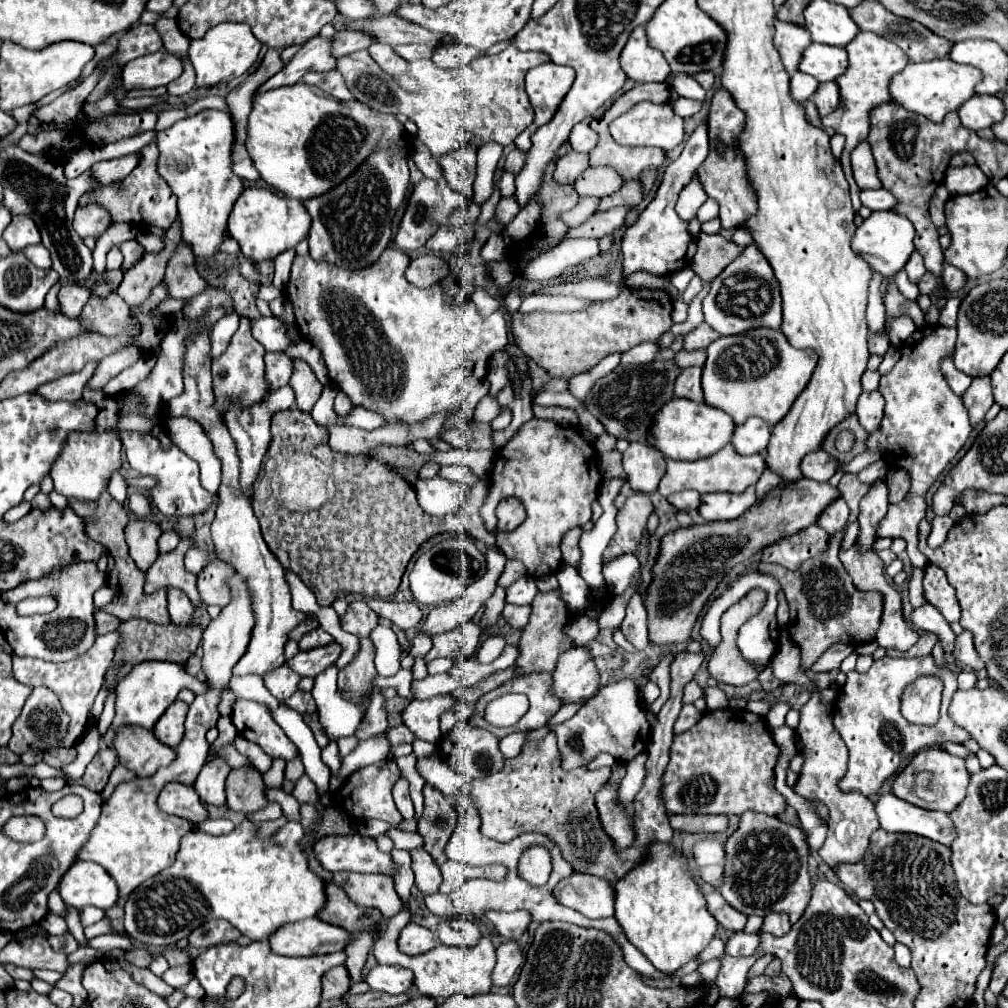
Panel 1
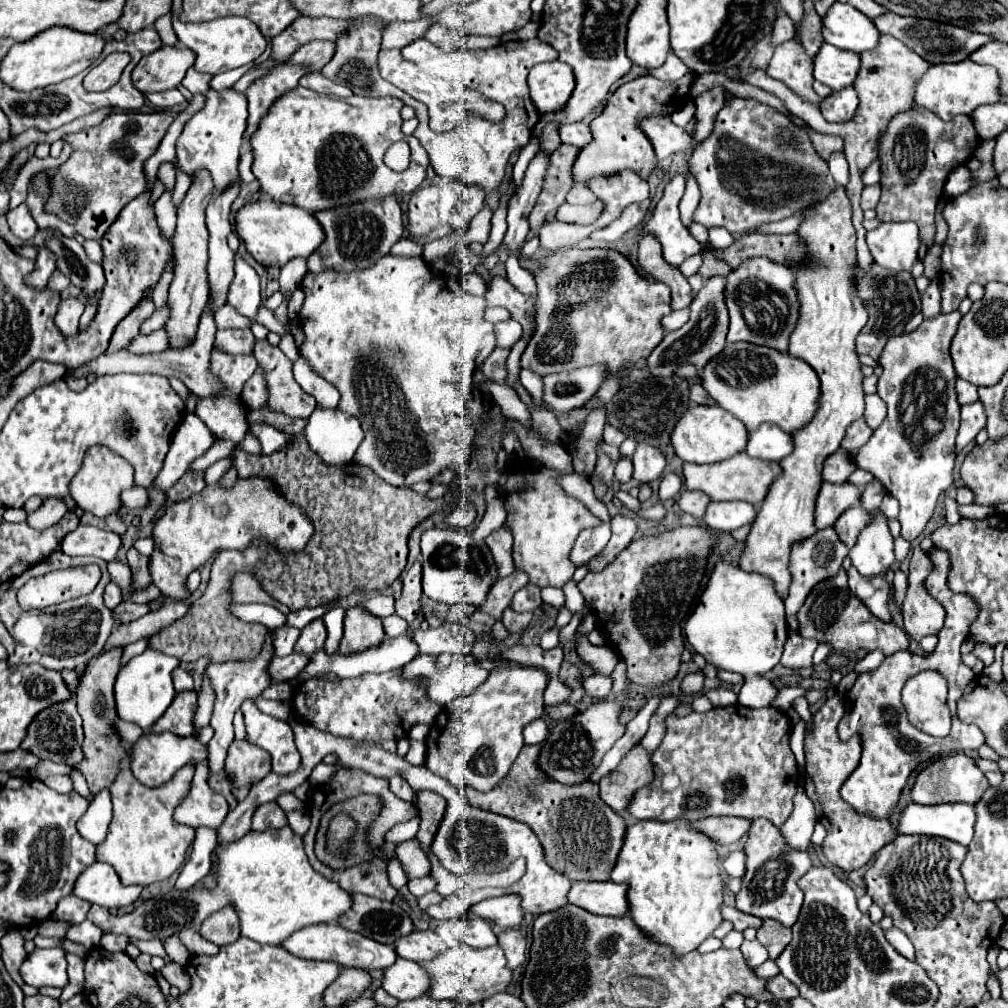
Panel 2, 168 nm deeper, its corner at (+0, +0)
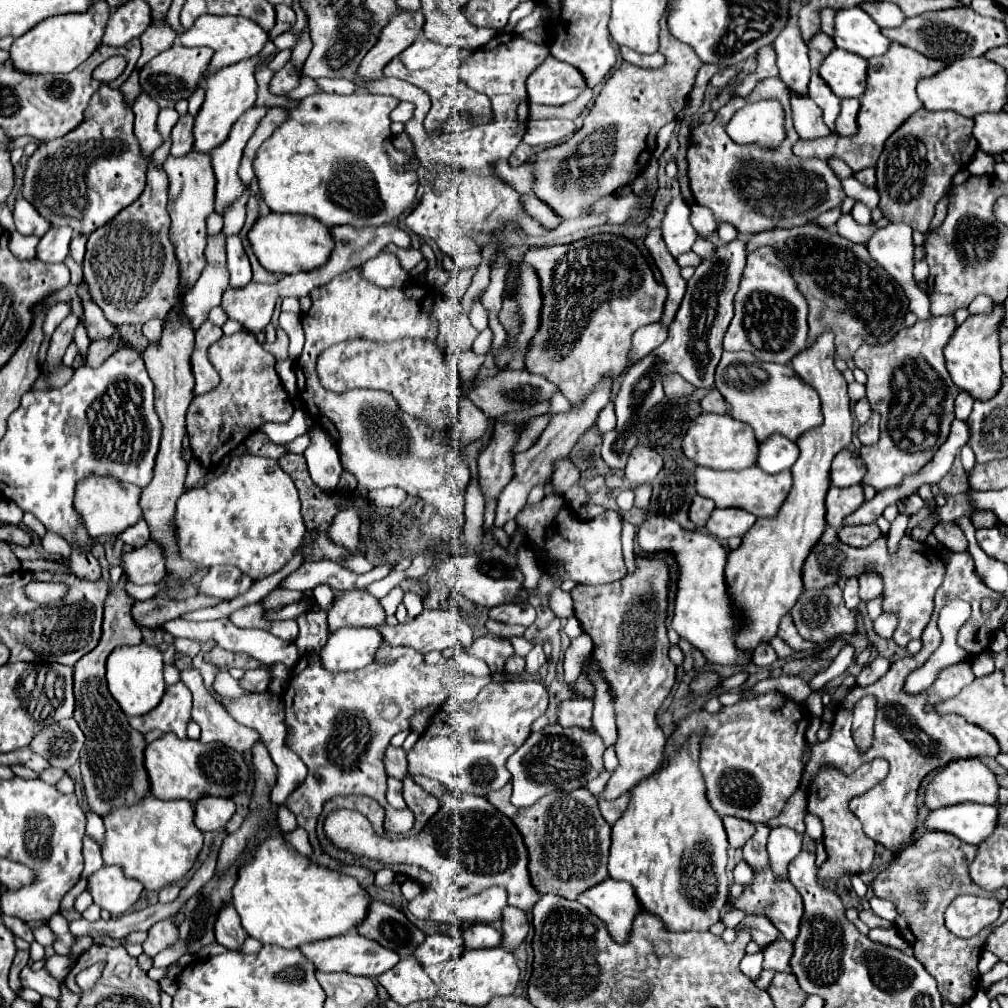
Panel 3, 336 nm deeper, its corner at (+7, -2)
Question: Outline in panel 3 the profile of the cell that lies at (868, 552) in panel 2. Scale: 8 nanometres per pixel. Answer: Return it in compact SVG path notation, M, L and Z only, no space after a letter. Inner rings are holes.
M861 575L861 577L859 577L859 585L861 585L859 597L861 597L861 601L865 601L865 603L873 601L873 599L879 597L881 591L883 591L883 581L879 579L879 575Z

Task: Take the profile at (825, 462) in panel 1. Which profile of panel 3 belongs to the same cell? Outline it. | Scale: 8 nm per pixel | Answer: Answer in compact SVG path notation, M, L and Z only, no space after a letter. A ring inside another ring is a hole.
M847 449L847 451L839 453L839 455L833 459L831 483L833 483L835 487L851 487L851 485L861 483L861 479L863 479L865 473L867 473L865 463Z

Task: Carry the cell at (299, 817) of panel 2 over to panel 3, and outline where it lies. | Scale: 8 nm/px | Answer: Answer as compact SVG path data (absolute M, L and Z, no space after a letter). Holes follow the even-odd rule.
M297 827L291 835L287 835L285 837L301 855L305 855L305 857L309 857L311 853L313 853L313 847L311 847L311 843L309 843L309 837L307 837L307 831L303 831L301 827Z

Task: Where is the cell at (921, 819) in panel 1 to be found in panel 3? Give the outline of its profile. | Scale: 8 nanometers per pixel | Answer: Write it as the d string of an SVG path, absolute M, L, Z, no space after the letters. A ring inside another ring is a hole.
M959 803L931 811L925 819L927 829L959 835L965 843L979 845L997 827L999 807L981 803Z

